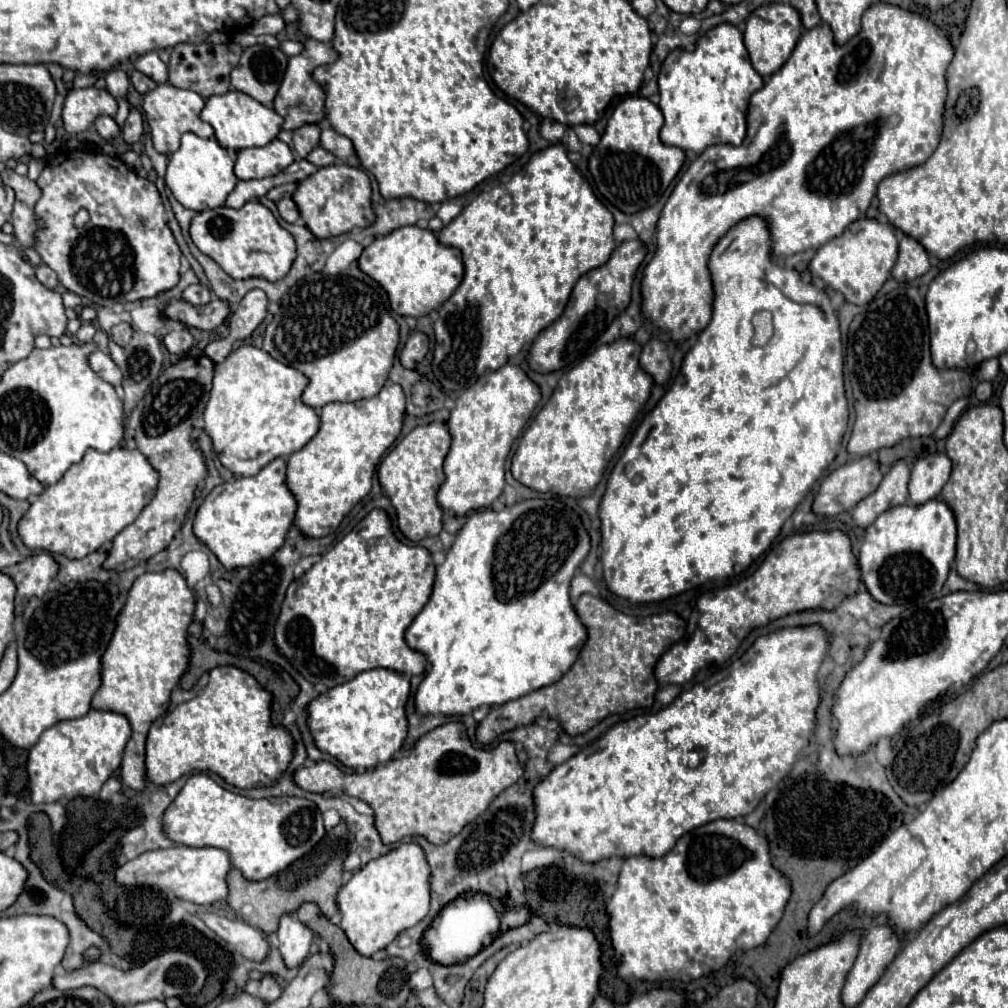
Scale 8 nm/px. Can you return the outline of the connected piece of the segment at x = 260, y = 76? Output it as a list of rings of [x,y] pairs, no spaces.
[[[262,44],[244,48],[240,64],[232,70],[232,86],[260,104],[270,106],[284,78],[286,66],[288,58],[280,48],[268,48]]]

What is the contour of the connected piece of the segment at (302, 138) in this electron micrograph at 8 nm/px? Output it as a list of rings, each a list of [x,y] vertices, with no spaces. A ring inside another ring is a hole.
[[[304,124],[292,132],[292,138],[294,138],[294,150],[300,154],[300,158],[306,158],[306,154],[314,146],[318,146],[320,128],[318,124]]]

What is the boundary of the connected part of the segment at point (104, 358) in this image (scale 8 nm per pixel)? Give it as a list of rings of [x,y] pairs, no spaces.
[[[96,350],[96,352],[92,352],[92,354],[90,354],[88,362],[90,362],[92,370],[94,370],[102,380],[110,382],[112,386],[120,386],[122,372],[120,372],[120,368],[116,366],[116,362],[114,362],[108,354],[104,354],[104,352]]]

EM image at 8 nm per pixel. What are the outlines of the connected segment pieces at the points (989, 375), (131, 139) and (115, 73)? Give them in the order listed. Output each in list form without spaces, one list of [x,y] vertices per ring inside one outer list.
[[[990,358],[980,364],[980,368],[978,368],[978,372],[974,372],[974,376],[976,376],[976,380],[994,380],[998,370],[1000,370],[998,358]]]
[[[130,108],[130,114],[128,114],[126,124],[122,128],[122,136],[124,136],[126,144],[138,142],[140,136],[142,136],[142,132],[144,132],[144,118],[142,118],[142,114],[140,114],[138,108]]]
[[[112,68],[106,72],[106,90],[114,96],[114,98],[120,98],[120,96],[126,96],[128,92],[128,86],[130,86],[130,78],[124,70],[120,68]]]

